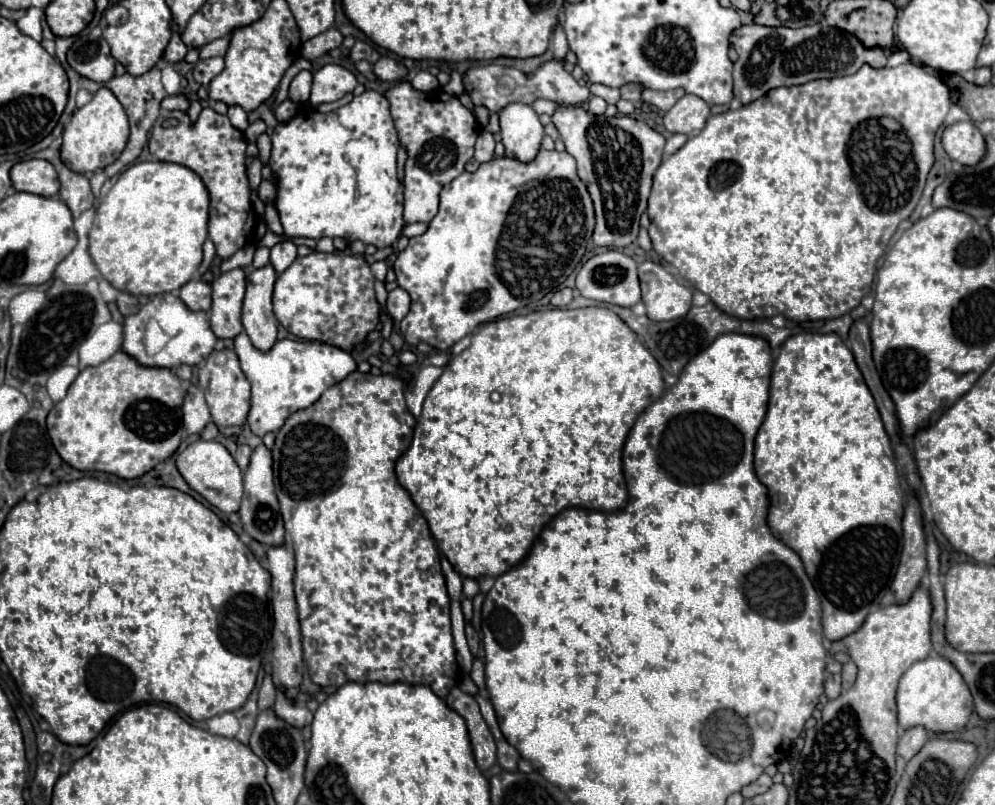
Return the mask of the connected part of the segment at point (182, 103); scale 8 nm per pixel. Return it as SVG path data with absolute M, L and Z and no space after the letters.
M182 93L172 95L172 97L166 97L166 99L162 101L162 109L166 109L166 111L174 111L174 109L178 109L178 111L188 111L188 107L190 107L190 101L188 101L188 97L182 95Z

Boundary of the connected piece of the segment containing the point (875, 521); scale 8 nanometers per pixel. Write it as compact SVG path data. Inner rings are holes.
M803 331L797 335L792 335L786 339L780 347L780 355L774 361L770 376L770 401L768 401L768 413L758 429L756 435L756 451L754 451L754 469L758 479L766 485L768 497L770 497L770 507L768 507L768 527L772 529L774 537L778 537L782 543L786 543L790 549L794 549L802 563L804 569L810 577L810 581L816 587L816 593L822 603L822 627L824 627L824 637L828 641L840 641L840 637L846 637L848 633L854 633L860 629L864 623L864 617L872 613L872 609L880 609L884 597L890 591L890 585L894 581L898 561L900 561L900 551L902 551L902 517L904 517L904 491L900 483L900 473L894 461L894 451L890 445L890 437L884 431L880 413L876 409L874 397L870 389L864 383L864 377L854 361L852 351L844 345L844 341L836 333L822 333Z

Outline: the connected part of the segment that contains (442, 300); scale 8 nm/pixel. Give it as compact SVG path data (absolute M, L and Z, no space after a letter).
M540 151L538 157L532 161L532 163L520 163L516 159L508 159L508 157L494 157L492 161L488 163L482 163L478 171L474 173L462 173L460 177L456 177L452 183L444 185L442 193L440 193L440 211L438 215L430 221L430 227L424 235L420 237L412 237L408 247L398 253L398 259L394 263L394 271L396 271L396 279L398 279L398 285L402 289L408 291L410 299L412 299L412 307L410 307L410 313L402 319L400 323L400 333L402 337L406 339L406 343L410 345L416 345L416 343L428 343L440 351L448 351L454 343L458 343L462 337L470 335L474 331L474 327L478 327L480 323L486 323L486 321L492 321L496 317L502 317L502 315L508 315L516 309L522 309L530 303L536 303L540 301L546 293L550 291L556 291L564 281L566 277L574 271L574 267L580 263L584 251L586 251L586 243L588 239L592 237L592 231L594 231L594 217L592 217L592 199L586 191L586 185L578 179L576 175L576 161L572 155L568 155L566 151L564 153L558 153L558 151Z

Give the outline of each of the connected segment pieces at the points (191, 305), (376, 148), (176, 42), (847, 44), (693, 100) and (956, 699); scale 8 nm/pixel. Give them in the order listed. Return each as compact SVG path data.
M190 281L178 291L178 297L192 311L210 311L210 305L212 305L212 295L210 293L212 291L210 291L208 283L204 283L204 281Z
M364 91L348 105L324 115L316 109L302 109L290 121L278 123L272 133L270 169L278 189L276 209L288 237L340 237L348 243L360 239L366 245L390 247L402 233L404 187L396 173L398 135L390 115L388 99L378 91Z
M174 31L170 43L168 43L166 51L164 51L164 59L168 59L170 63L176 63L176 61L182 61L186 53L188 53L188 47L186 47L184 41L180 39L180 33Z
M816 23L800 29L742 25L734 29L730 43L740 55L740 59L734 63L734 95L744 105L764 97L764 93L776 87L802 85L824 77L852 75L864 63L870 67L886 65L884 49L866 49L854 35L826 23Z
M684 95L666 115L664 127L670 133L690 135L692 131L700 131L710 117L710 107L704 99L696 95Z
M930 655L922 661L916 661L900 679L898 693L898 723L904 729L912 729L912 725L920 725L932 733L952 733L962 731L972 715L972 695L962 681L962 675L940 655Z

